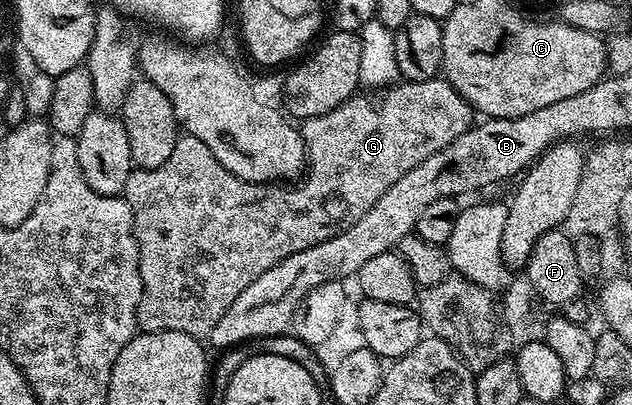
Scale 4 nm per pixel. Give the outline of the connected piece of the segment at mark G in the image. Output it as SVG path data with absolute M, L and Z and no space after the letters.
M442 77L399 81L376 95L379 95L376 99L366 99L363 93L356 93L337 105L337 109L329 109L329 113L302 120L307 165L305 174L295 185L299 187L241 181L241 177L229 173L229 169L209 153L202 141L186 133L180 134L165 165L157 165L157 169L133 169L122 194L131 206L139 246L141 301L135 314L138 330L210 336L213 325L221 321L221 313L225 313L225 309L237 301L241 289L253 285L265 269L273 269L273 265L285 261L285 257L349 229L349 225L373 209L373 201L377 201L393 181L405 177L413 165L421 165L421 161L445 149L445 145L473 126L473 108L453 89L451 82Z

